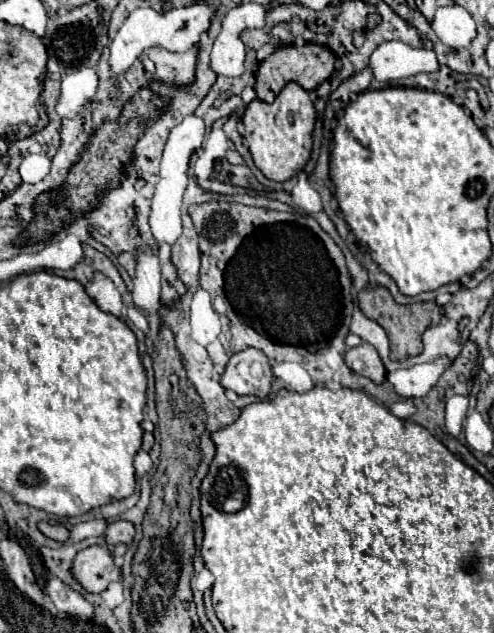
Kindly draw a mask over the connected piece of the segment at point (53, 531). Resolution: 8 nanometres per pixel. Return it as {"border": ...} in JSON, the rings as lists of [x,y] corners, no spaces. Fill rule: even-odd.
{"border":[[[41,522],[37,528],[47,538],[51,538],[51,540],[57,540],[57,542],[67,542],[69,540],[69,530],[63,524],[47,524],[47,522]]]}

